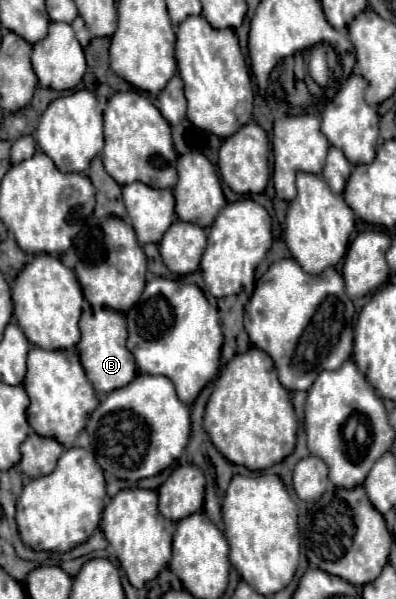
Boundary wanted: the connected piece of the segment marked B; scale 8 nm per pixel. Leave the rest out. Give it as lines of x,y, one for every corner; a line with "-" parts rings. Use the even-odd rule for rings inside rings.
88,303
82,311
80,319
80,343
76,345
82,367
86,369
86,377
92,381
98,393
110,393
128,385
136,377
136,361
134,355
126,349
126,317
114,309
92,309

